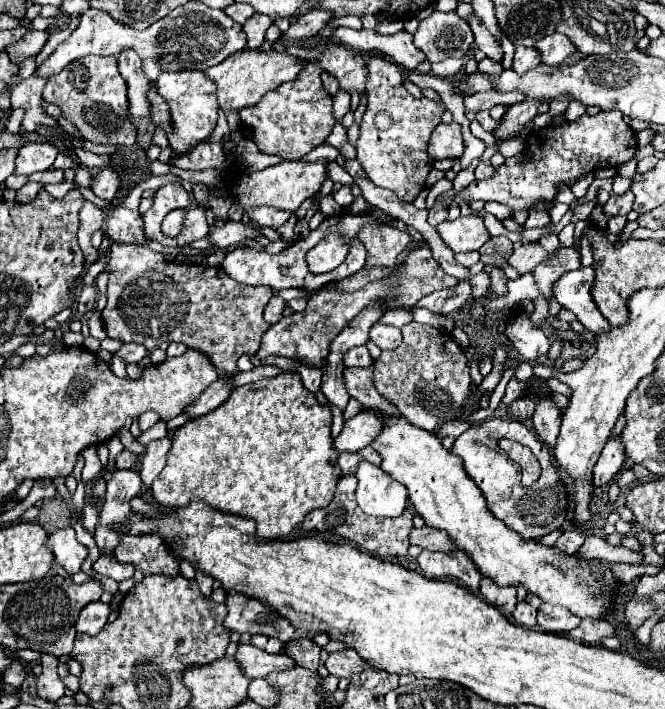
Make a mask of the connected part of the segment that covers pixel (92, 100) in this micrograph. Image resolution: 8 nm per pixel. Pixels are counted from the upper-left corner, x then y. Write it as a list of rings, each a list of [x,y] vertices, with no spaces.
[[[86,56],[78,58],[78,62],[70,62],[60,74],[46,82],[44,100],[56,104],[80,130],[84,140],[104,146],[132,146],[136,142],[136,126],[128,118],[126,82],[120,78],[114,56]]]

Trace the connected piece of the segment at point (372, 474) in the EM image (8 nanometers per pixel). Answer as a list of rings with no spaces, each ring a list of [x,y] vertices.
[[[368,462],[358,464],[356,502],[368,516],[400,516],[406,510],[406,488]]]

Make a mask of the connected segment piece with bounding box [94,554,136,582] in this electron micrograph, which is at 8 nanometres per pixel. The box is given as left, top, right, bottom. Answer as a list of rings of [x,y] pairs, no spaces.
[[[100,556],[96,562],[94,562],[94,570],[108,576],[108,578],[114,578],[116,582],[122,582],[122,580],[128,580],[134,576],[134,566],[132,564],[122,564],[118,562],[114,556]]]

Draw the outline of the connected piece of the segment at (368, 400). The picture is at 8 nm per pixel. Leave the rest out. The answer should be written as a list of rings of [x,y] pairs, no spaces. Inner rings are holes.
[[[346,368],[344,370],[344,382],[346,382],[346,390],[352,398],[356,398],[364,408],[368,410],[380,410],[388,416],[400,416],[398,408],[388,404],[386,398],[382,398],[378,394],[378,390],[372,386],[372,374],[374,368]]]

